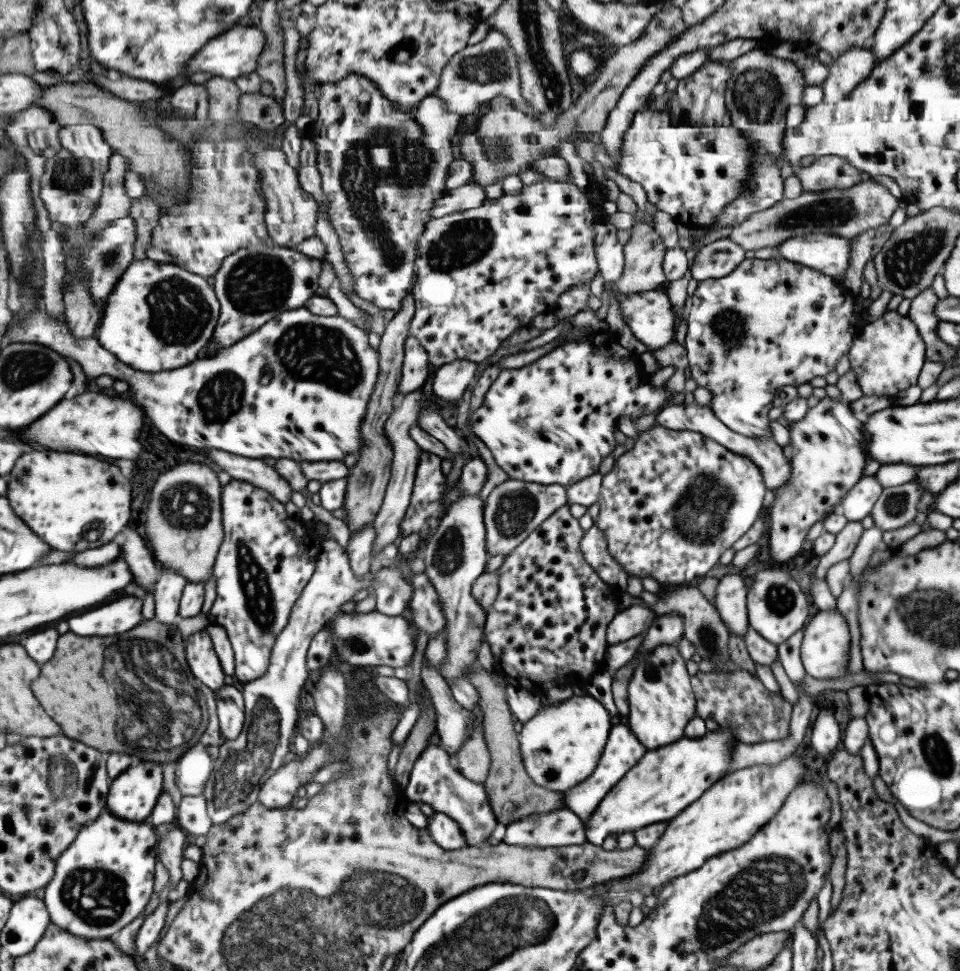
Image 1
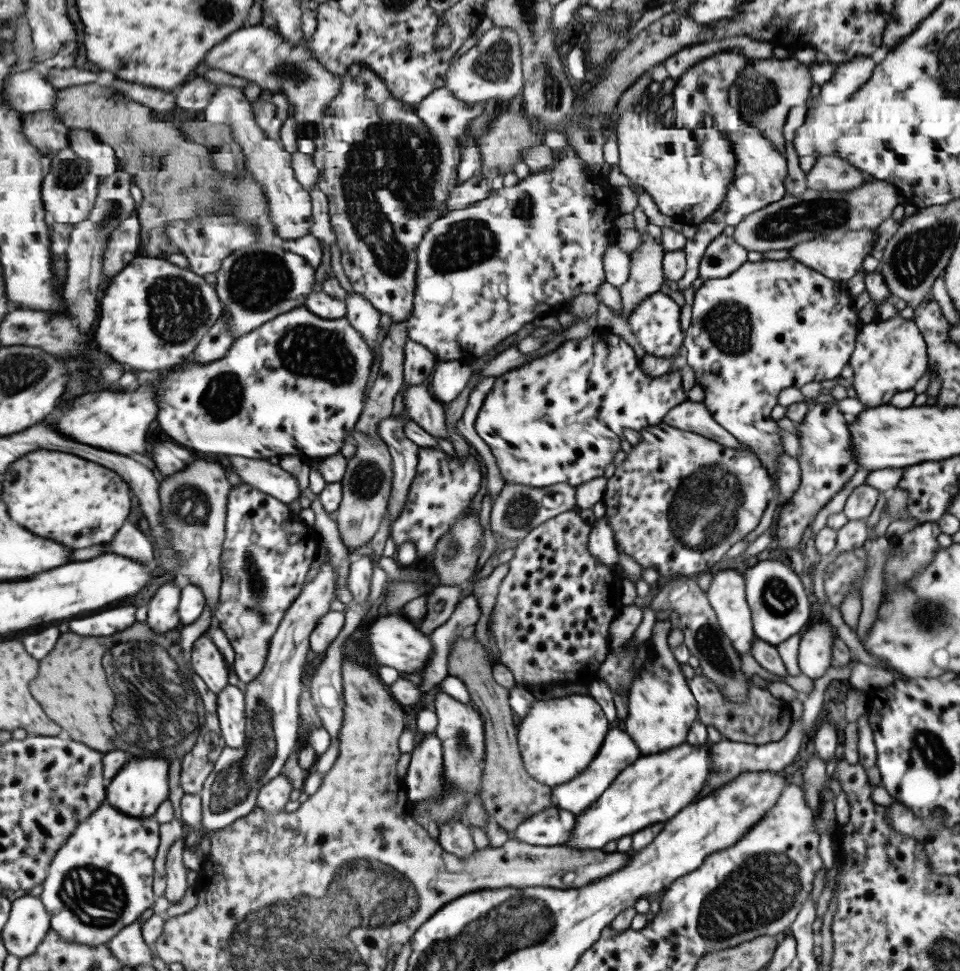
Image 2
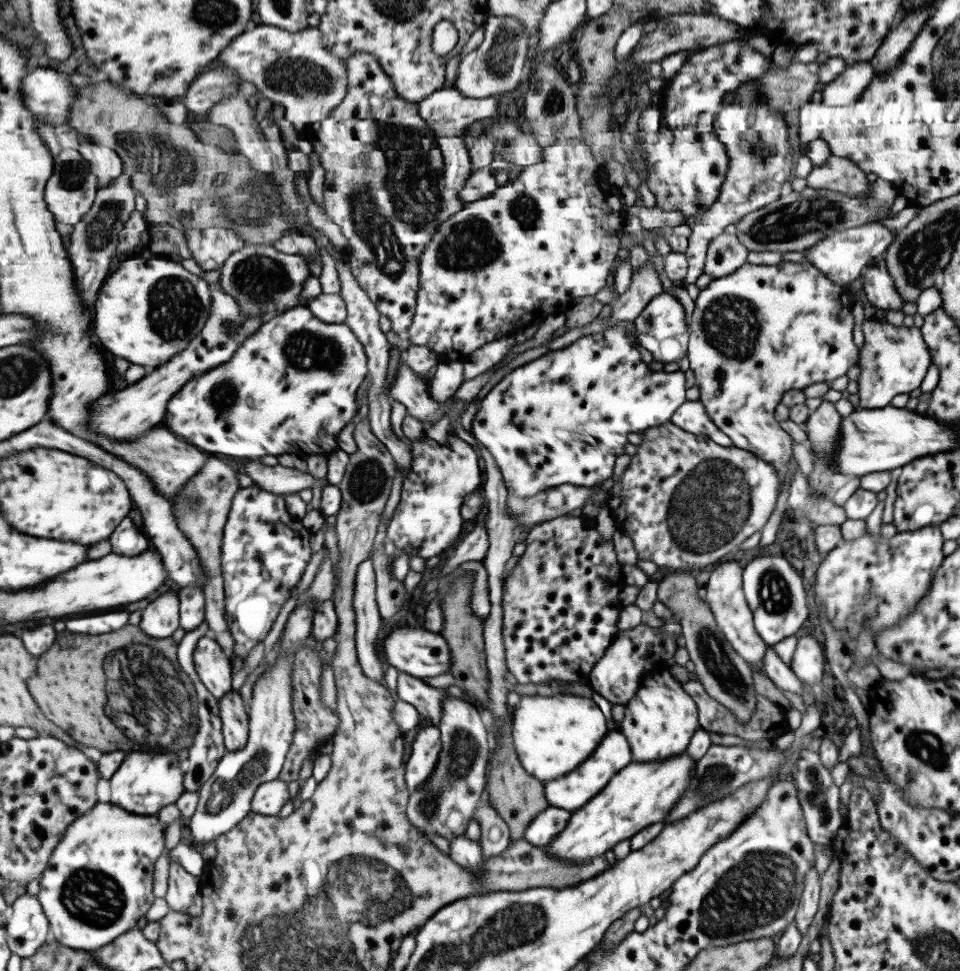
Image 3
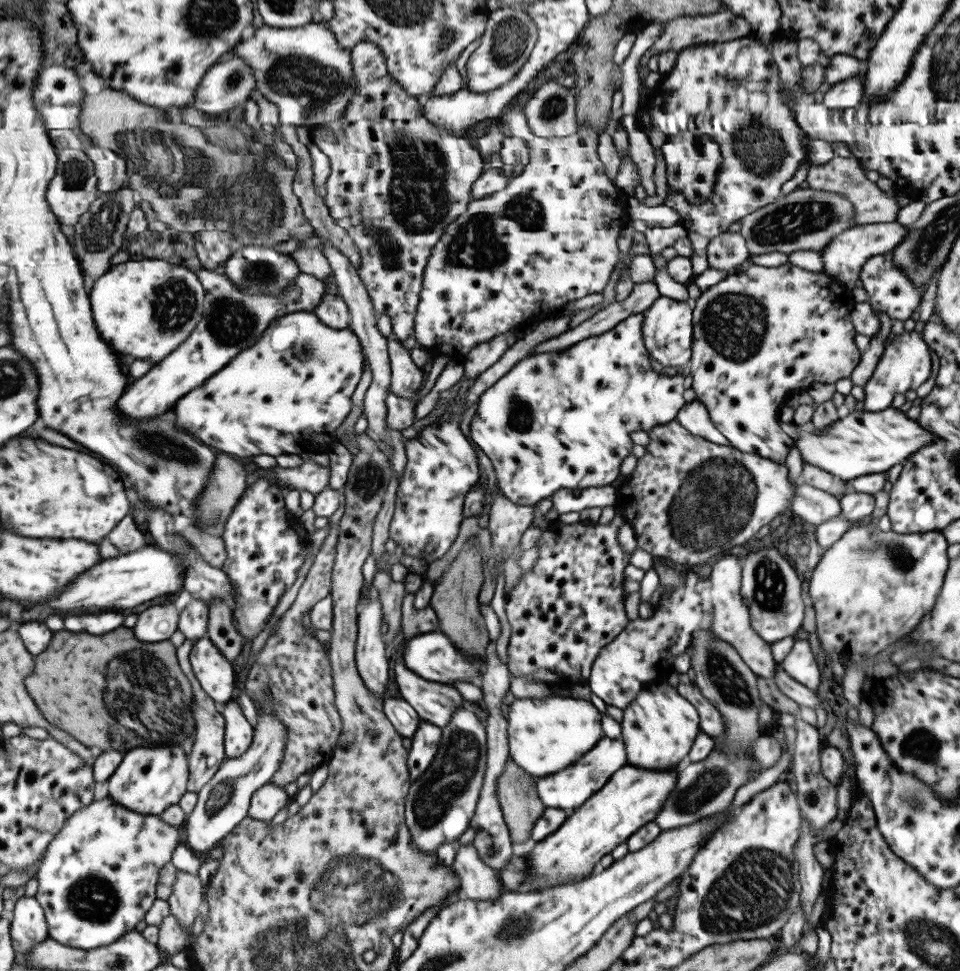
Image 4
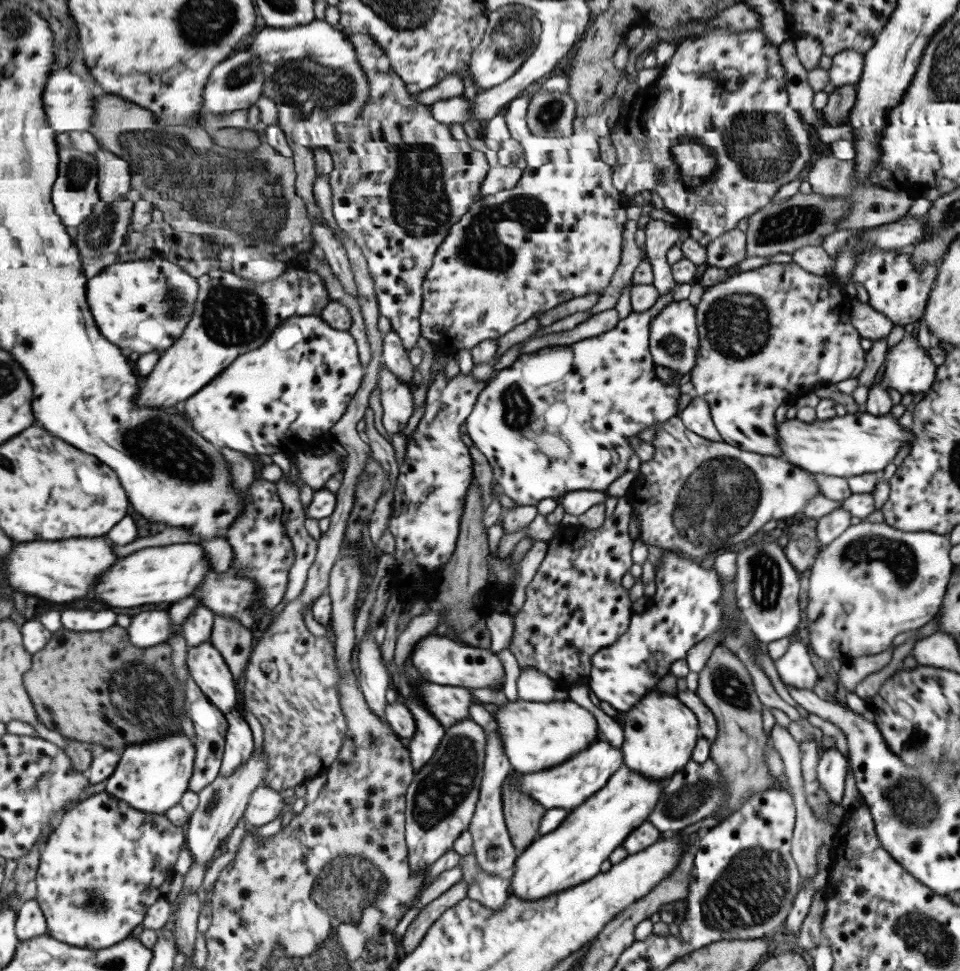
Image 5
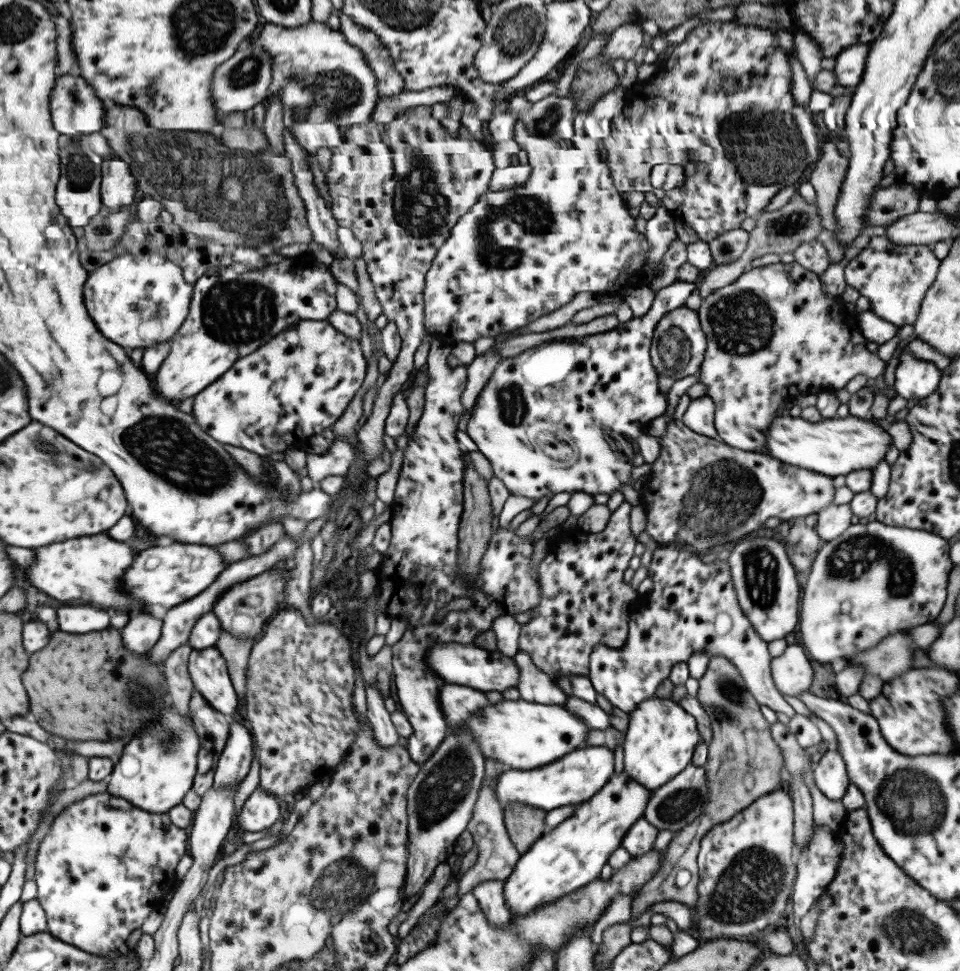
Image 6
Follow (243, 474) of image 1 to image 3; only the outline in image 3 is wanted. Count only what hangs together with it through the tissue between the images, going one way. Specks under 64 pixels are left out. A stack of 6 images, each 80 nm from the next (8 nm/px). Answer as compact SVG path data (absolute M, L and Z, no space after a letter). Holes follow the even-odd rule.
M242 459L243 474L247 474L253 485L261 490L266 490L275 496L284 497L286 494L295 494L303 488L310 488L312 510L320 509L320 494L322 488L327 485L324 478L314 478L306 471L299 471L281 465L266 466L259 461Z

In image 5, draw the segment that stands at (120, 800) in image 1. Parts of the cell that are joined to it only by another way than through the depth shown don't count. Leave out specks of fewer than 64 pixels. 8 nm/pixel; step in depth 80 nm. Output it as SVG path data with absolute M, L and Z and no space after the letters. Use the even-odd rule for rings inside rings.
M172 730L160 738L143 743L129 745L117 761L113 772L105 779L104 791L115 798L126 802L131 808L151 814L164 814L164 812L180 802L182 794L188 790L188 780L193 768L194 746L180 730Z

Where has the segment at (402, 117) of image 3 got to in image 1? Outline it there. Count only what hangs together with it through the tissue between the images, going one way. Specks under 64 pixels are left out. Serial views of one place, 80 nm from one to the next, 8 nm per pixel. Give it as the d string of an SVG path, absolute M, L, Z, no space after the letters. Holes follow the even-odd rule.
M348 74L339 82L323 83L318 90L318 115L315 126L321 126L317 136L313 136L313 144L315 147L315 168L321 182L322 193L328 200L327 216L329 222L334 229L334 233L338 236L341 246L342 255L347 265L347 270L352 276L354 282L354 294L363 300L367 300L377 306L382 311L393 310L394 314L399 310L402 298L406 296L406 292L410 290L413 284L414 276L414 258L415 243L419 235L423 232L424 224L430 219L428 215L430 208L434 206L434 202L444 195L445 180L447 180L448 164L453 160L449 150L447 141L439 142L437 139L427 137L422 128L414 121L412 113L398 110L398 106L387 100L381 91L370 81L358 74Z

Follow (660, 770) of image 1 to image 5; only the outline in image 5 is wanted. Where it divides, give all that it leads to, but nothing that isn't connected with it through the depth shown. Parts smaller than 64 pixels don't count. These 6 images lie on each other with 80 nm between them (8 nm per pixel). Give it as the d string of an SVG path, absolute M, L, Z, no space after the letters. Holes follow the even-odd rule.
M621 765L595 794L567 811L557 828L524 848L515 860L508 894L531 902L594 878L611 852L652 813L666 781L651 780Z

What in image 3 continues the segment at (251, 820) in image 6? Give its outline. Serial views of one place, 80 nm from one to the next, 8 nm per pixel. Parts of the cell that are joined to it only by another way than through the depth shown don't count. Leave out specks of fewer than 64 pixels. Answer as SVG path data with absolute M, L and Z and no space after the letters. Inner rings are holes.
M279 779L271 780L255 789L250 804L251 811L263 816L275 816L281 810L281 806L290 800L287 783Z

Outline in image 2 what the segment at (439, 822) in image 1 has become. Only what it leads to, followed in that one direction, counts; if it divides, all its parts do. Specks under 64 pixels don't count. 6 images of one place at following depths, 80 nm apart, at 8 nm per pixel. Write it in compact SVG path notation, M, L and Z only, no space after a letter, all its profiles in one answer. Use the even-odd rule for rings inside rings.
M449 819L439 823L436 841L448 853L457 855L457 858L469 858L475 851L475 846L469 835L469 827L465 827L458 820Z

